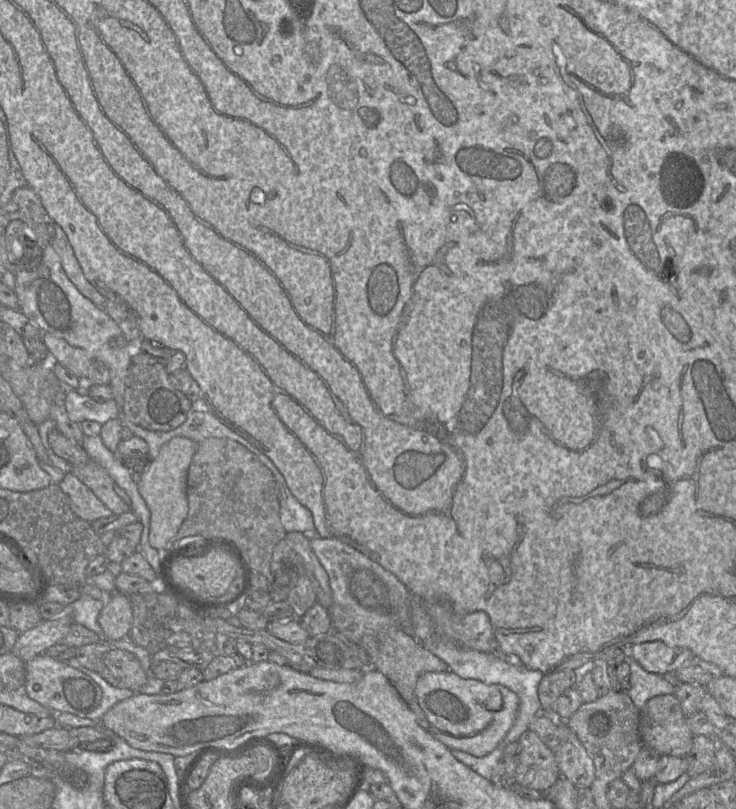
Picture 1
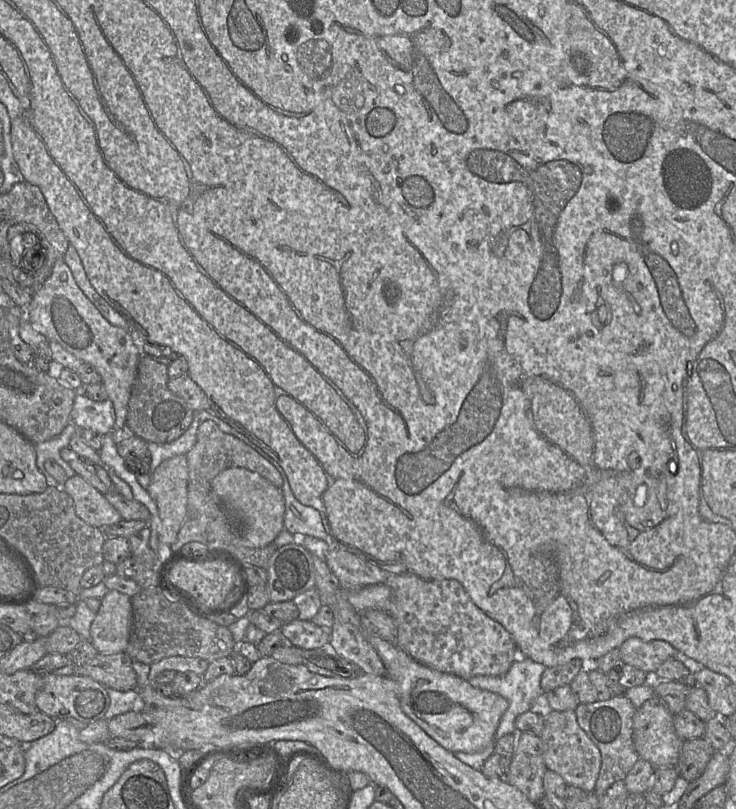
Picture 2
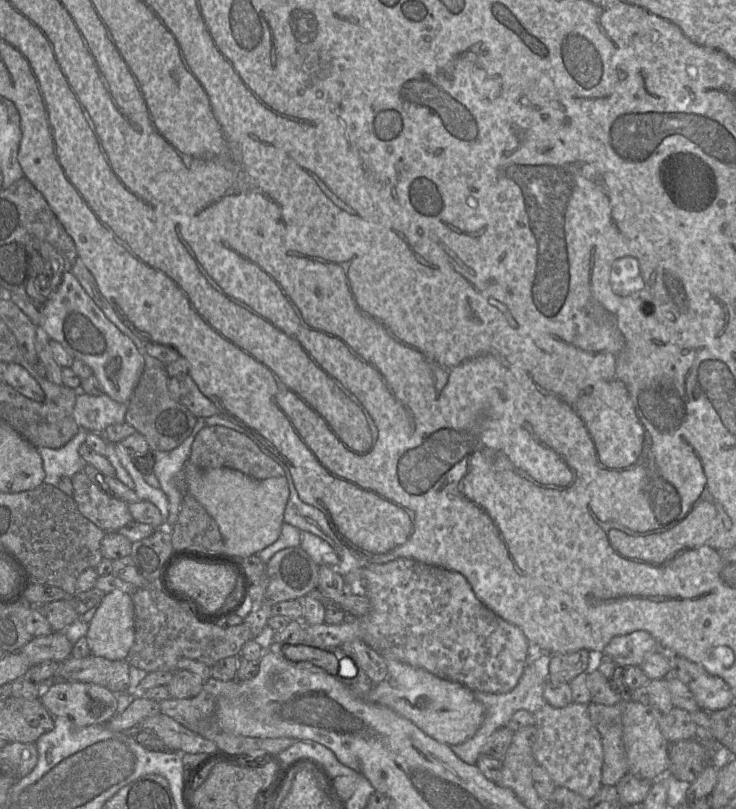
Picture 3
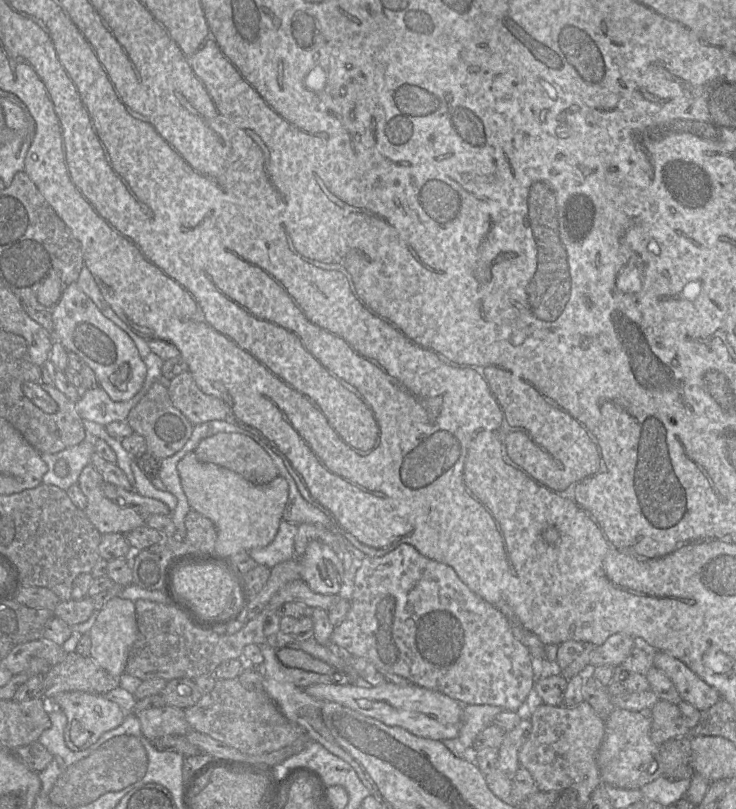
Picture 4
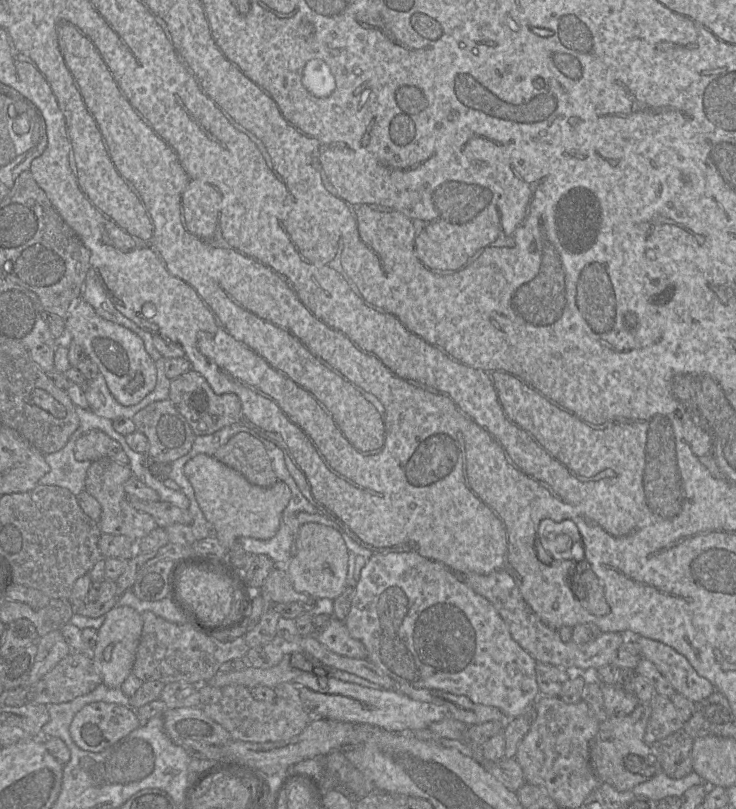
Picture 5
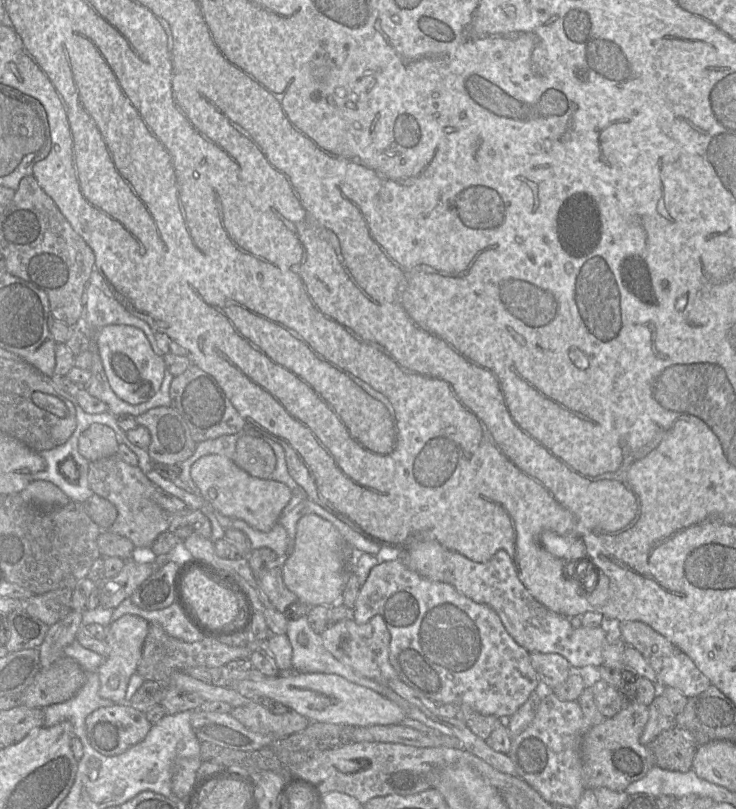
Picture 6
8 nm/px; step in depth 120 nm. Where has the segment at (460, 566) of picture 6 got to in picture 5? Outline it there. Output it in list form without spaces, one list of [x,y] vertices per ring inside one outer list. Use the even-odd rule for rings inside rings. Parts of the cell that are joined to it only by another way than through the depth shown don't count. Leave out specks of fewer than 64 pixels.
[[[495,571],[488,575],[475,573],[456,574],[460,580],[477,594],[486,598],[507,624],[511,637],[537,662],[550,664],[561,669],[599,669],[612,663],[615,655],[626,640],[626,634],[602,633],[594,641],[576,644],[562,642],[559,632],[546,625],[524,600],[514,579],[505,571]]]

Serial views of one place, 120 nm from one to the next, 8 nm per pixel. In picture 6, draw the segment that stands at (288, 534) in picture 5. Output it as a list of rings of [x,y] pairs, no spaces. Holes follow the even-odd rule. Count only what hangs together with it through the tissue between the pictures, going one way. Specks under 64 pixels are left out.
[[[214,510],[214,515],[224,529],[237,529],[247,535],[252,550],[267,547],[273,550],[279,558],[286,557],[288,535],[286,529],[277,522],[269,532],[258,531],[240,519],[226,517]]]

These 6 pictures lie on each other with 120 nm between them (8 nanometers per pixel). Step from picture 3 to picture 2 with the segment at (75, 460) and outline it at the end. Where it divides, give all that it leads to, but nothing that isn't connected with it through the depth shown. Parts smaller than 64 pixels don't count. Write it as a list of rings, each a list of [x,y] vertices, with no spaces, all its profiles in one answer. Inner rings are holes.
[[[70,422],[58,436],[44,442],[34,443],[36,449],[36,465],[45,476],[48,486],[61,486],[44,467],[45,461],[48,459],[57,462],[64,469],[67,478],[76,474],[71,466],[62,459],[60,451],[63,448],[69,447],[71,437],[78,431],[79,428]]]

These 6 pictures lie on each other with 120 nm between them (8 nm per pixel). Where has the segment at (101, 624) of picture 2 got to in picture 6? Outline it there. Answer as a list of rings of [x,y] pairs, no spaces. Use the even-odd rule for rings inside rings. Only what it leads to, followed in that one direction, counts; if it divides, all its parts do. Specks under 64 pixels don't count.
[[[125,614],[106,628],[105,642],[108,645],[108,656],[104,658],[97,670],[100,680],[99,696],[122,704],[130,677],[136,673],[141,659],[143,644],[147,636],[149,623],[136,615]]]

